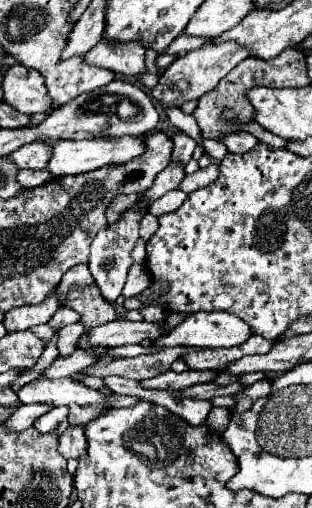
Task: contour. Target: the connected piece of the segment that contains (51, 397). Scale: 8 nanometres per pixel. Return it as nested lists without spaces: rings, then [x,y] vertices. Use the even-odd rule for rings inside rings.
[[[39,378],[35,382],[29,382],[25,384],[25,388],[21,388],[21,400],[23,404],[39,402],[51,406],[69,406],[70,425],[85,426],[89,420],[99,416],[99,412],[105,412],[105,394],[91,390],[81,382],[75,382],[73,378]]]

